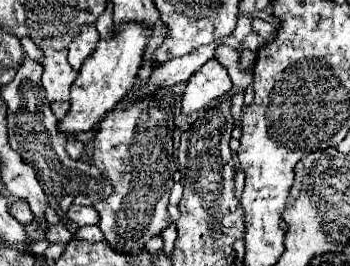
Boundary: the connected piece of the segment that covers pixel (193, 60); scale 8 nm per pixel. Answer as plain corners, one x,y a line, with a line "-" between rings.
214,41
212,45
194,49
192,53
188,53
184,57
166,61
164,65
160,65
160,69
156,69
152,73
152,81
140,91
140,95
148,95
160,87
168,87
168,85
172,87
172,85
188,81
188,77
192,77
208,59
214,57
214,51
218,45
220,45
220,41

